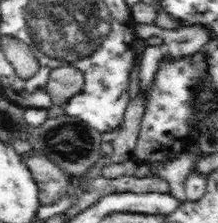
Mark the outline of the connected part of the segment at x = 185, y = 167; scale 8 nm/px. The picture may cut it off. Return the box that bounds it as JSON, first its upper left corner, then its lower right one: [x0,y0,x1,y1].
[154,151,200,204]

